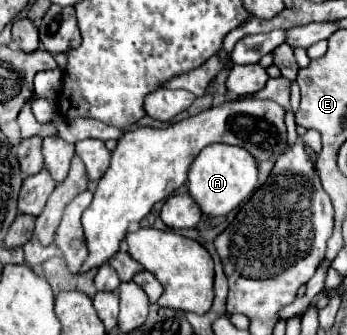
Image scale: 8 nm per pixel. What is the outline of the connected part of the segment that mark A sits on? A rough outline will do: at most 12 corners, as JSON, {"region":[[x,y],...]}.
{"region":[[209,145],[187,187],[205,215],[227,215],[253,193],[257,161]]}

